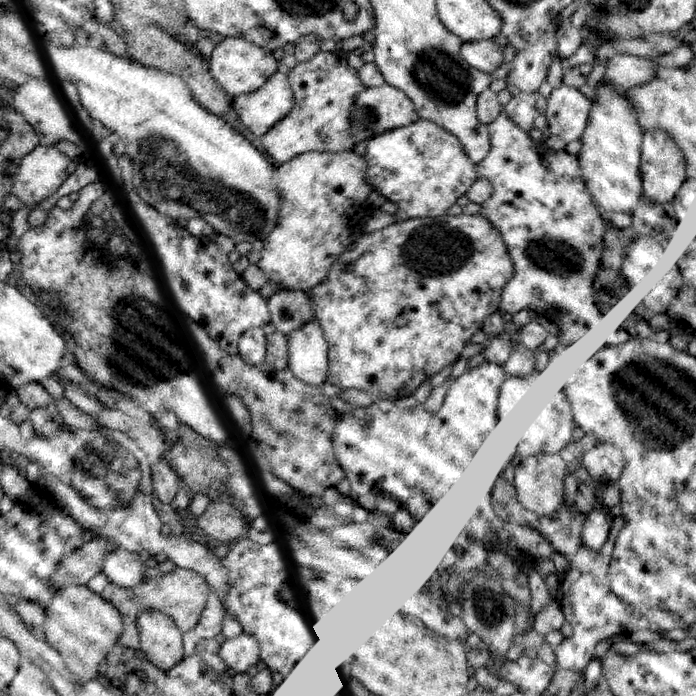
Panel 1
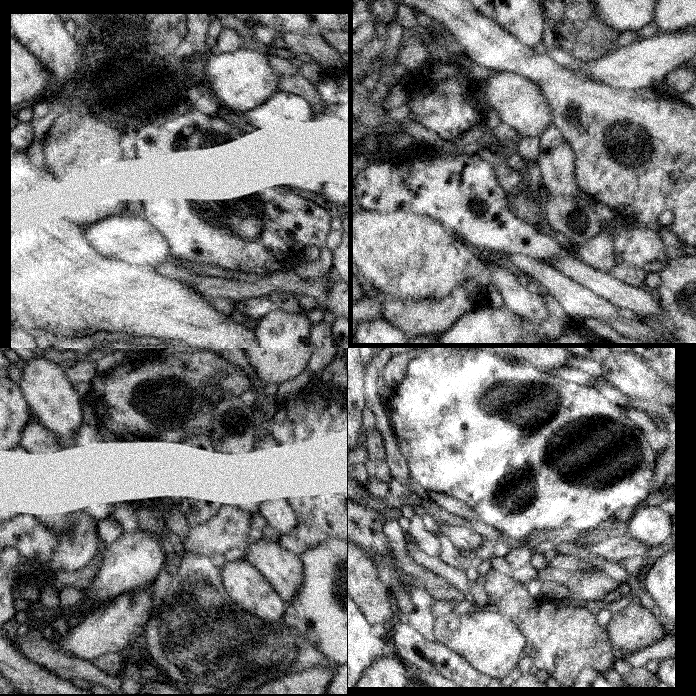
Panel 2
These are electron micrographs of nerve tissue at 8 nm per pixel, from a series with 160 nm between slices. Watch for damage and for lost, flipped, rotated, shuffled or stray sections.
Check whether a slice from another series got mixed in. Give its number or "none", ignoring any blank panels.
none

